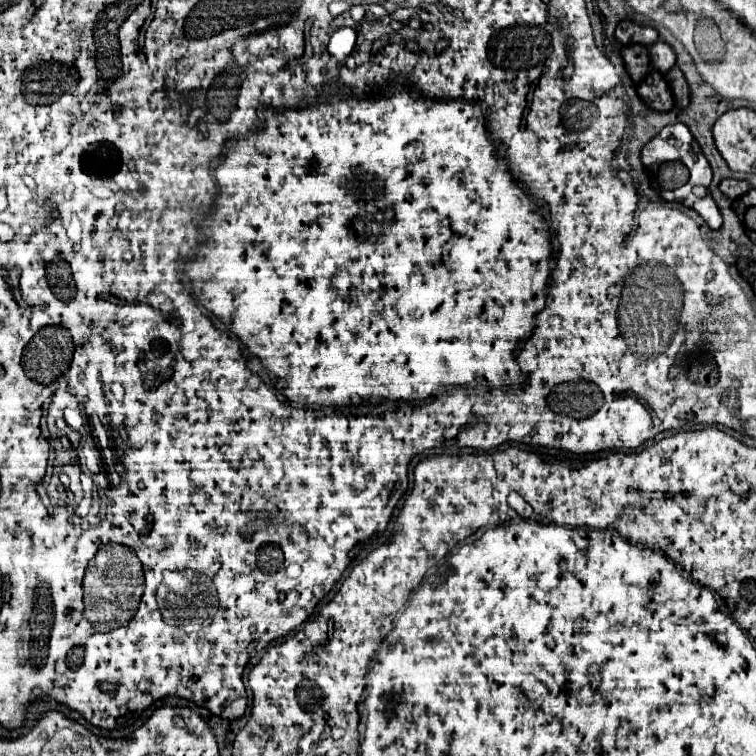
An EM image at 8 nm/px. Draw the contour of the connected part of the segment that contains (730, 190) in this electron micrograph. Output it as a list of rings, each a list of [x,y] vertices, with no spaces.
[[[723,179],[719,185],[721,193],[729,199],[737,199],[741,195],[745,195],[749,191],[749,183],[747,181],[737,181],[737,179]]]

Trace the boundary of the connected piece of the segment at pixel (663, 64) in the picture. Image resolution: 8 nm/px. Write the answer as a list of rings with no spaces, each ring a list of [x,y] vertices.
[[[657,41],[649,47],[649,55],[651,55],[651,63],[655,69],[659,69],[661,73],[667,73],[673,65],[675,65],[675,53],[673,49],[663,43],[663,41]]]

